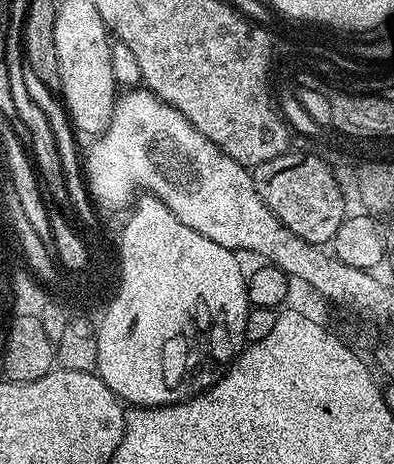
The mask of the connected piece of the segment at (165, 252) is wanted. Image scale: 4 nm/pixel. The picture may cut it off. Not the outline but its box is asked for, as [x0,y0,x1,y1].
[96,193,251,407]

